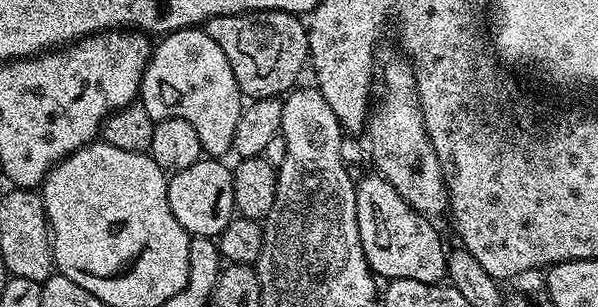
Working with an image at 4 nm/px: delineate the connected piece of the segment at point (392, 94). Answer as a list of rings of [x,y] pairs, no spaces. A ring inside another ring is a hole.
[[[403,57],[401,59],[389,59],[386,61],[384,67],[382,64],[381,72],[379,75],[379,84],[381,83],[381,91],[377,93],[377,100],[368,116],[368,124],[365,129],[366,136],[369,135],[369,141],[367,140],[367,149],[369,152],[369,159],[373,161],[374,170],[379,173],[379,175],[386,179],[387,182],[392,183],[394,189],[397,191],[399,195],[410,206],[418,211],[419,214],[423,215],[428,219],[436,219],[435,217],[439,217],[443,214],[443,216],[448,212],[449,206],[447,204],[447,187],[444,183],[444,173],[443,173],[443,165],[440,163],[440,160],[437,159],[437,153],[433,149],[432,141],[428,137],[427,128],[424,125],[424,117],[423,112],[420,109],[420,101],[419,101],[419,93],[416,91],[416,77],[414,66]]]

